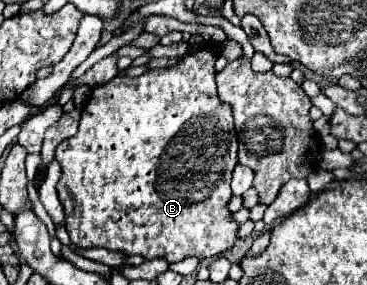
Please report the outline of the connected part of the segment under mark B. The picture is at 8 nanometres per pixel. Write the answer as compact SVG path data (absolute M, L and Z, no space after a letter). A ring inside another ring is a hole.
M205 43L197 51L189 51L183 57L179 57L179 63L163 69L151 69L145 71L139 77L115 77L105 85L99 85L91 91L91 99L85 105L81 113L81 123L79 131L69 137L67 141L59 143L55 151L55 159L61 163L61 181L57 183L59 191L59 201L65 209L65 225L67 233L71 237L71 243L81 247L81 249L93 249L93 247L105 247L111 251L123 251L129 255L143 255L145 259L153 257L165 257L169 263L183 261L187 257L213 257L229 251L233 243L237 241L237 231L239 223L231 217L231 211L227 209L229 199L233 197L229 179L233 175L233 169L237 165L237 131L235 131L235 119L233 119L233 109L231 105L223 103L217 95L217 85L215 85L215 61L219 53L215 51L213 43Z

